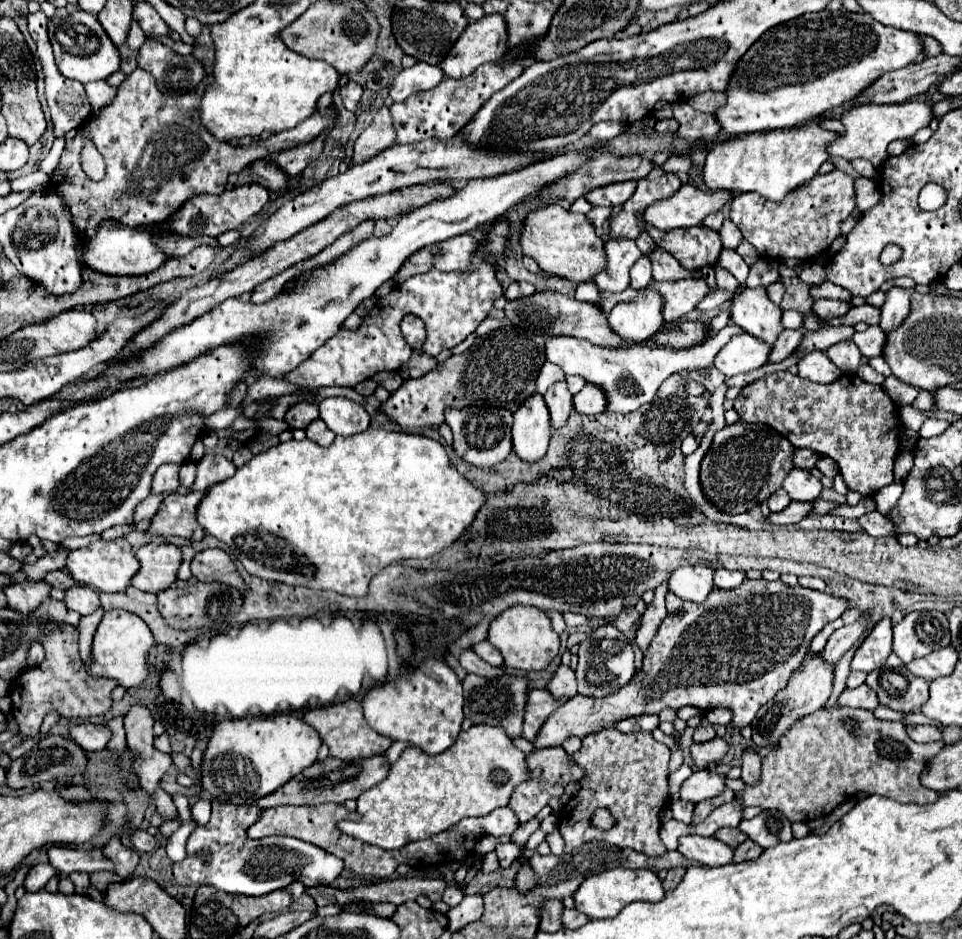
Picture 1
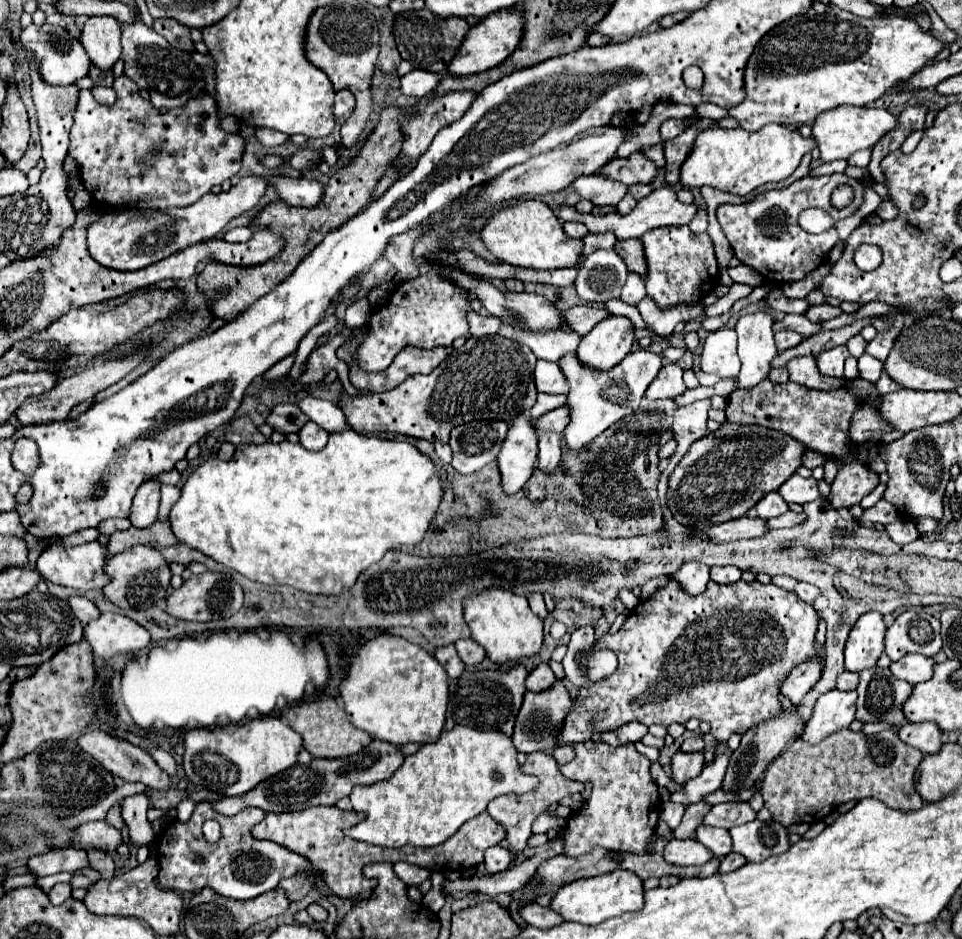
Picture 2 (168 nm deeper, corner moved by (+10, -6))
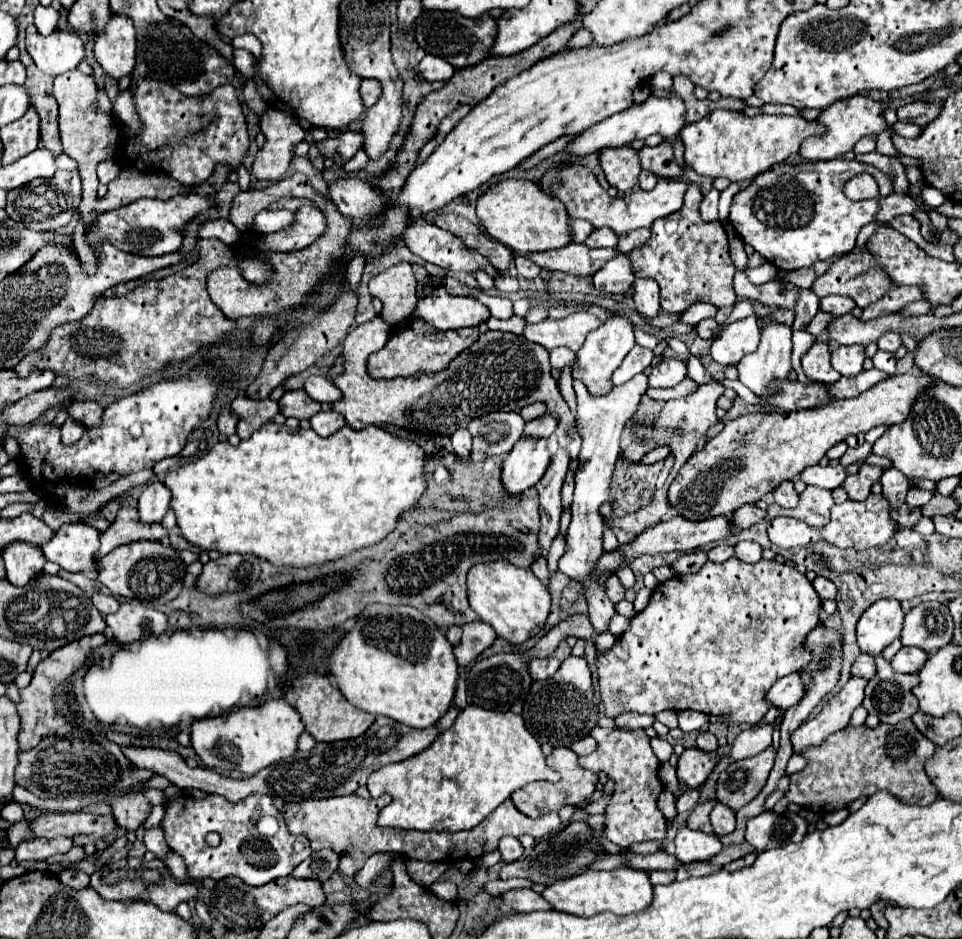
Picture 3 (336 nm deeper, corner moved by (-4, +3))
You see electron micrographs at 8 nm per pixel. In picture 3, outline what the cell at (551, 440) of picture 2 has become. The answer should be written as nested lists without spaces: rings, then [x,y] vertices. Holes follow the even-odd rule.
[[[558,448],[552,456],[552,464],[546,470],[546,474],[536,484],[538,496],[540,496],[540,532],[538,532],[538,544],[542,550],[550,550],[552,540],[558,534],[560,528],[560,516],[562,516],[562,504],[560,504],[560,488],[564,482],[564,476],[568,472],[568,454],[566,450]]]

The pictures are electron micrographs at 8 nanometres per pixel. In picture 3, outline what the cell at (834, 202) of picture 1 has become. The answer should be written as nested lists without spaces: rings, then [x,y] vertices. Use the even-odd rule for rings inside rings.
[[[838,158],[826,162],[774,164],[774,168],[758,174],[748,188],[734,196],[730,224],[746,244],[782,270],[798,270],[812,266],[818,260],[846,254],[854,248],[860,228],[874,222],[880,210],[876,198],[854,202],[844,196],[844,184],[862,172],[874,176],[880,196],[894,192],[892,180],[884,172],[856,160]]]

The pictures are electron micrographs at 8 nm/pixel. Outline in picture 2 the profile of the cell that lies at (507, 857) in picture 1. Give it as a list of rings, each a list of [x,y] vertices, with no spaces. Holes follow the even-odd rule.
[[[494,845],[486,851],[486,859],[484,859],[484,865],[486,865],[486,871],[488,873],[500,873],[500,871],[506,871],[510,865],[512,865],[512,855],[508,849],[500,847],[500,845]]]

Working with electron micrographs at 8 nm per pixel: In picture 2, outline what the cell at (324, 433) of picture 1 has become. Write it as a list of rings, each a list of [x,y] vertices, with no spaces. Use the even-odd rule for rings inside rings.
[[[308,421],[302,429],[300,429],[300,443],[310,449],[310,451],[320,451],[324,449],[326,441],[328,441],[328,433],[324,433],[324,429],[320,429],[314,421]]]

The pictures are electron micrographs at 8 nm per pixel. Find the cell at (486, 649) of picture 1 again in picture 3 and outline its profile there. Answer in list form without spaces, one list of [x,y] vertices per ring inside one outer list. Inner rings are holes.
[[[476,620],[470,624],[464,624],[464,634],[462,640],[454,646],[454,654],[456,654],[456,662],[460,666],[470,664],[472,660],[476,660],[496,638],[496,632],[490,624]]]

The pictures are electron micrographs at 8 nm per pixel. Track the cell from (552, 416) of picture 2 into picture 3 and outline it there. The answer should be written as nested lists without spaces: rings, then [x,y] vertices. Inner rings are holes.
[[[544,414],[532,422],[526,422],[524,426],[524,436],[530,438],[548,438],[556,430],[556,418],[552,414]]]

